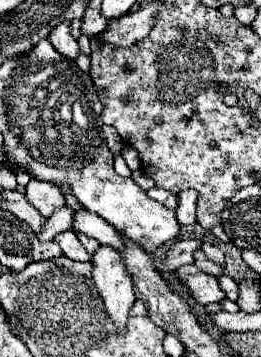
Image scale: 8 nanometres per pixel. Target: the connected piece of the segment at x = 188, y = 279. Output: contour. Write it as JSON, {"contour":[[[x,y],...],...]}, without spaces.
{"contour":[[[195,264],[189,266],[181,266],[175,276],[185,284],[187,292],[193,296],[195,302],[199,304],[211,304],[211,302],[219,302],[223,300],[223,290],[219,288],[219,282],[215,276],[203,274]]]}

